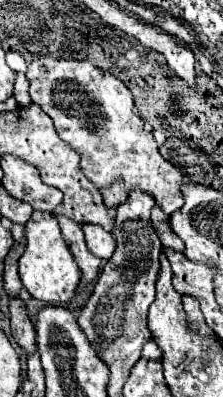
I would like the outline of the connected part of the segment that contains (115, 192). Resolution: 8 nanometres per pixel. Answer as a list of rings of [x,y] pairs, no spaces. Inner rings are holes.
[[[116,182],[112,188],[104,190],[102,196],[104,196],[104,204],[108,210],[116,210],[120,204],[124,204],[128,200],[128,194],[120,182]]]

